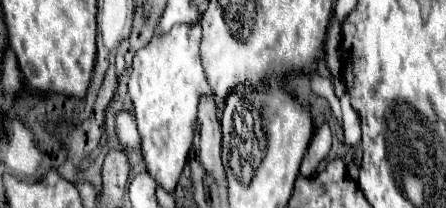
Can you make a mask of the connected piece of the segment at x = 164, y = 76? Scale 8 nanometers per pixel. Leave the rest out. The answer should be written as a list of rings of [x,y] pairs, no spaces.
[[[176,24],[164,38],[150,38],[150,42],[140,48],[134,54],[134,66],[130,70],[128,80],[128,94],[130,102],[134,106],[134,114],[138,120],[138,130],[142,136],[142,150],[144,150],[144,162],[148,168],[148,174],[166,190],[174,192],[178,178],[188,162],[188,154],[194,144],[196,128],[200,126],[198,120],[198,104],[202,96],[214,96],[208,88],[202,62],[200,62],[200,40],[202,40],[202,28],[200,26],[188,26],[188,24]]]

